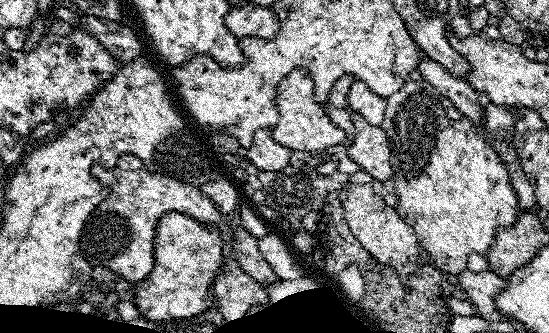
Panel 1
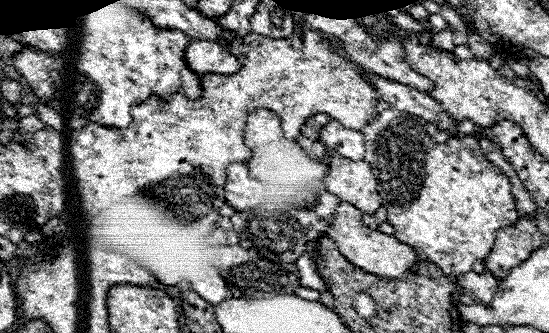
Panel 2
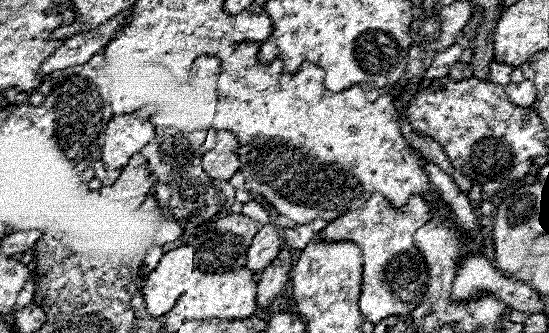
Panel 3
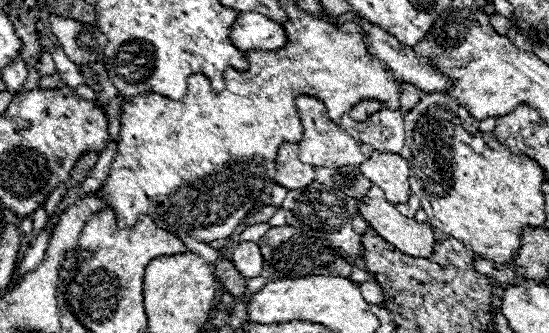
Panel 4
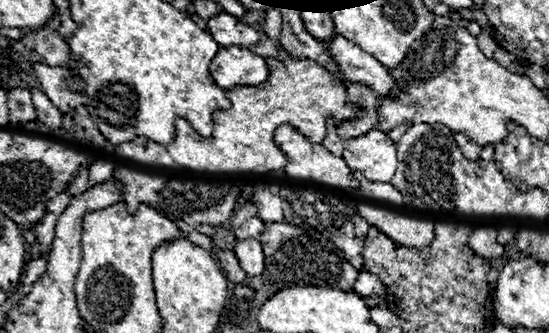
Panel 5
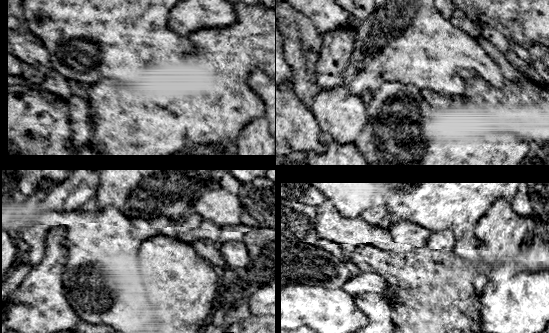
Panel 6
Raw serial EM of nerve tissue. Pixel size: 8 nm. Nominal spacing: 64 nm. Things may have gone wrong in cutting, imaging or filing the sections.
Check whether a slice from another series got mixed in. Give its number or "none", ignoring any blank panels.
none

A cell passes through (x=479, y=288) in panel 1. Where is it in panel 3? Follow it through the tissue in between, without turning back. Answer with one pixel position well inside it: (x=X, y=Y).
(x=22, y=241)

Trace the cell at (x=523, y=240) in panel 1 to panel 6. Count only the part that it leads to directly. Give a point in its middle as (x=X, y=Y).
(x=501, y=232)

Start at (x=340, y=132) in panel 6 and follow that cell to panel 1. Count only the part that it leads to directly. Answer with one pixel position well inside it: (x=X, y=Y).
(x=373, y=110)

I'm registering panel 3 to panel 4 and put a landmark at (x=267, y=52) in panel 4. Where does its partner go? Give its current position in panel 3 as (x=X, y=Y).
(x=241, y=45)

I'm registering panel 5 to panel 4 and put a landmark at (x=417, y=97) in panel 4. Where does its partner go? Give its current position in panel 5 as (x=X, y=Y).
(x=410, y=120)

